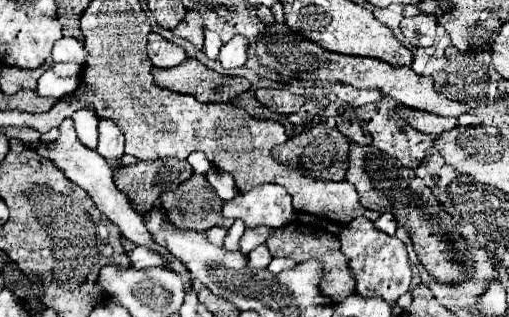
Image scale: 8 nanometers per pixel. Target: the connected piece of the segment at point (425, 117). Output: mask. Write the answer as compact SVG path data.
M400 106L400 116L410 122L410 126L414 126L416 130L430 134L430 136L440 136L446 130L452 130L458 126L456 118L442 118L442 116L434 116L430 112L422 112L422 110L412 110L408 106Z

